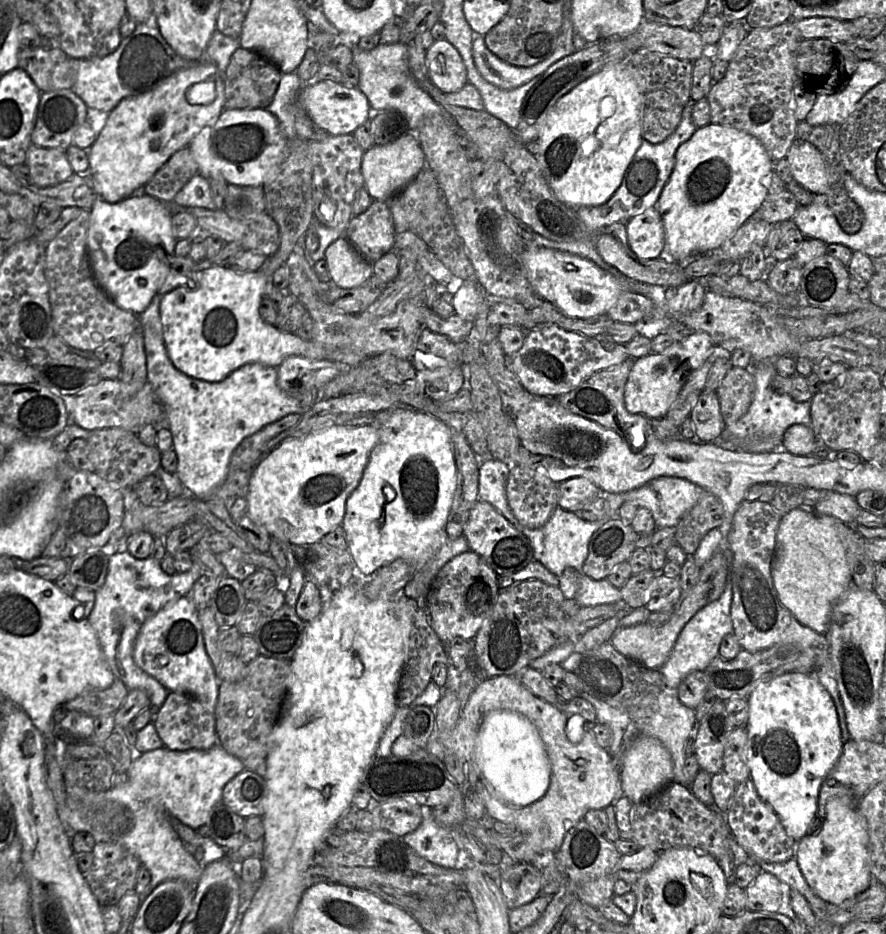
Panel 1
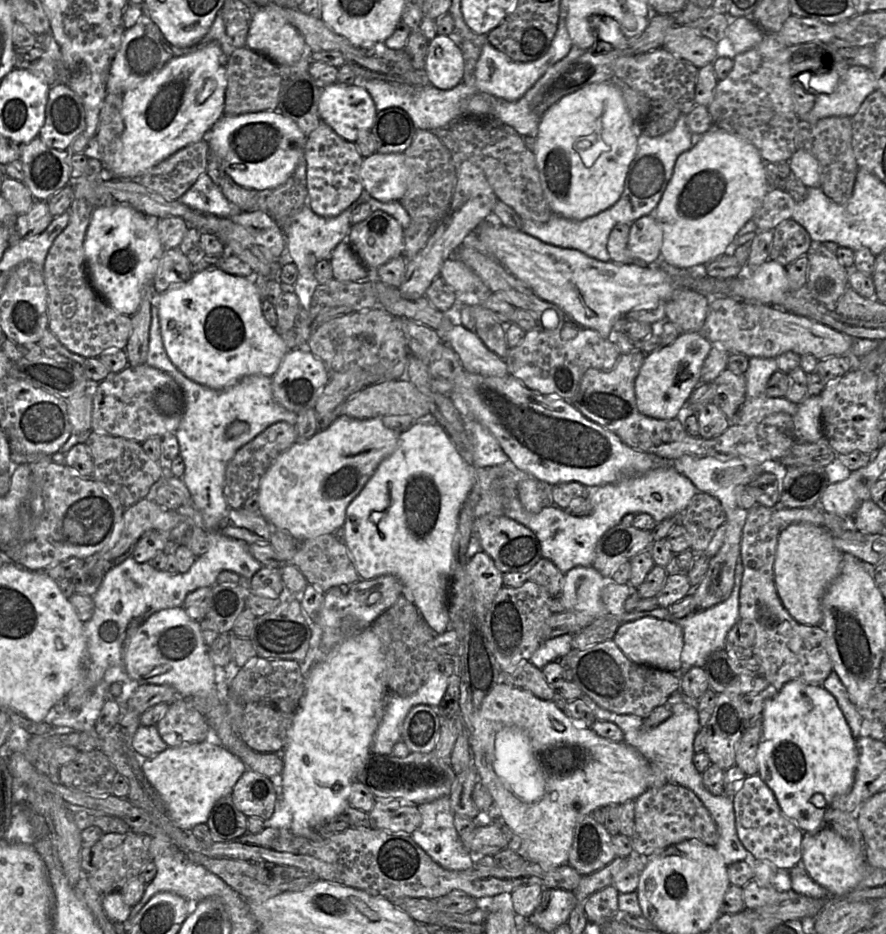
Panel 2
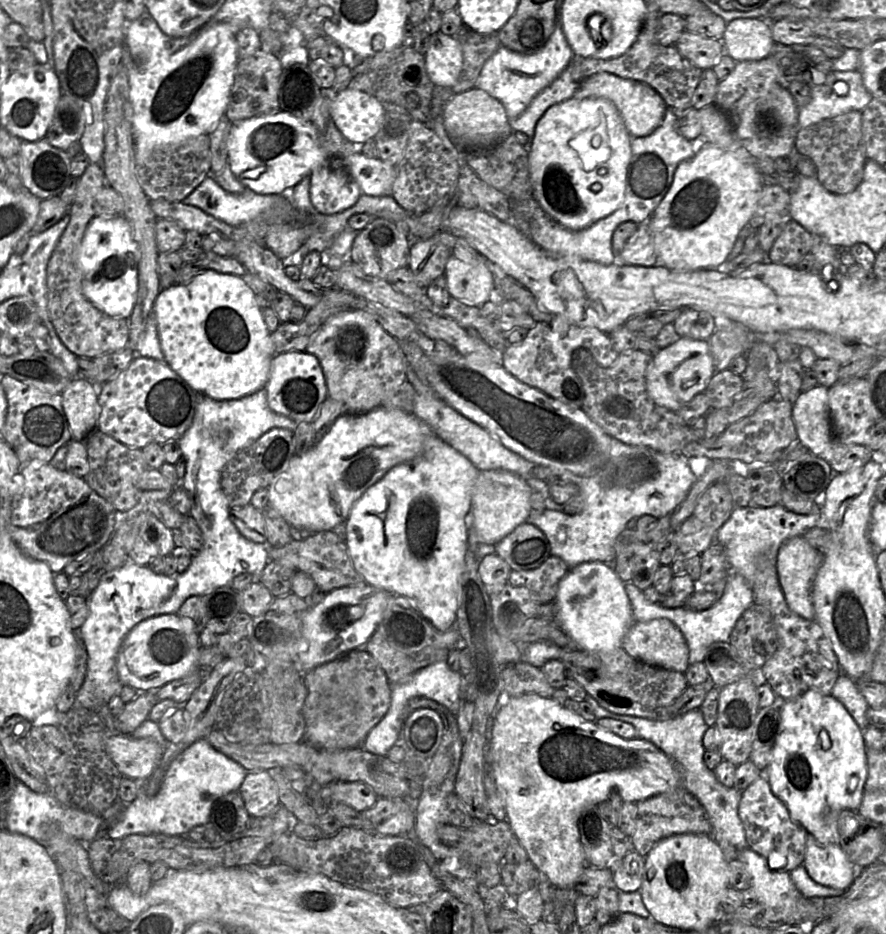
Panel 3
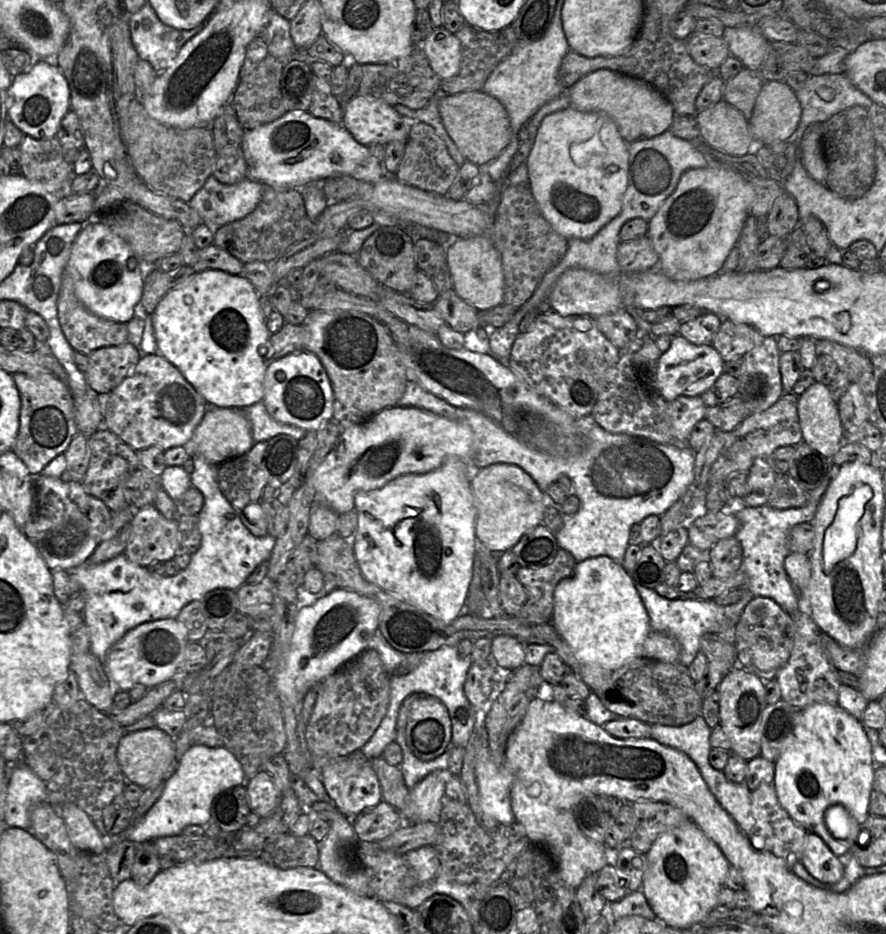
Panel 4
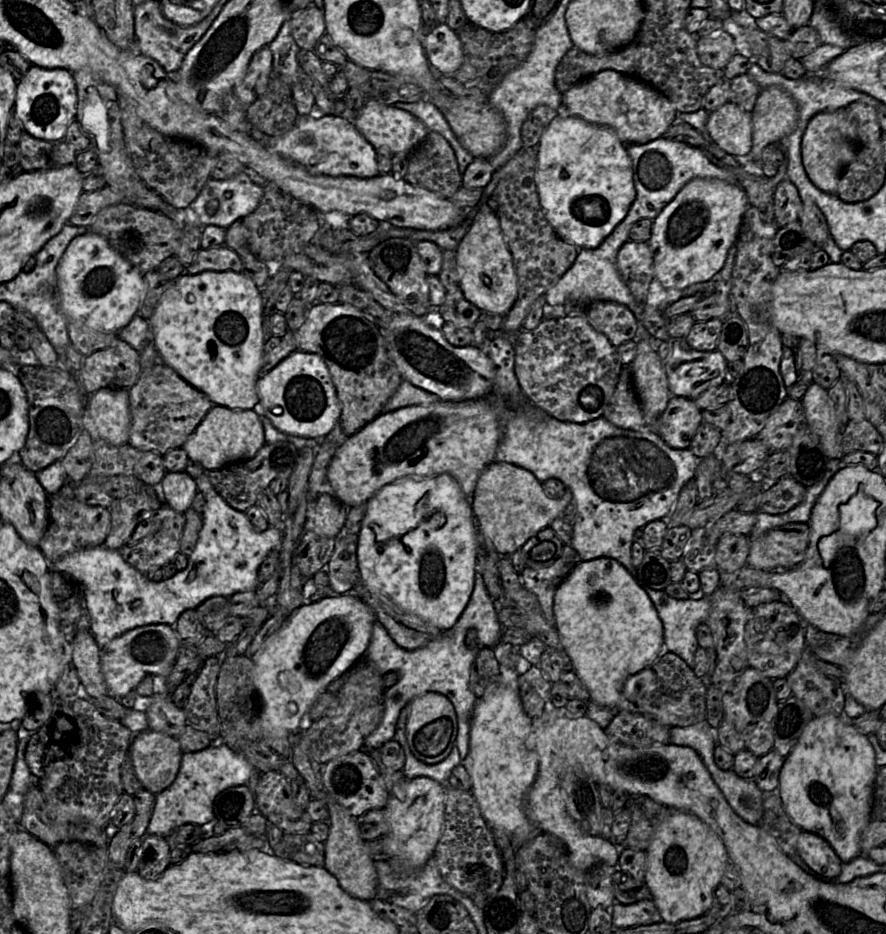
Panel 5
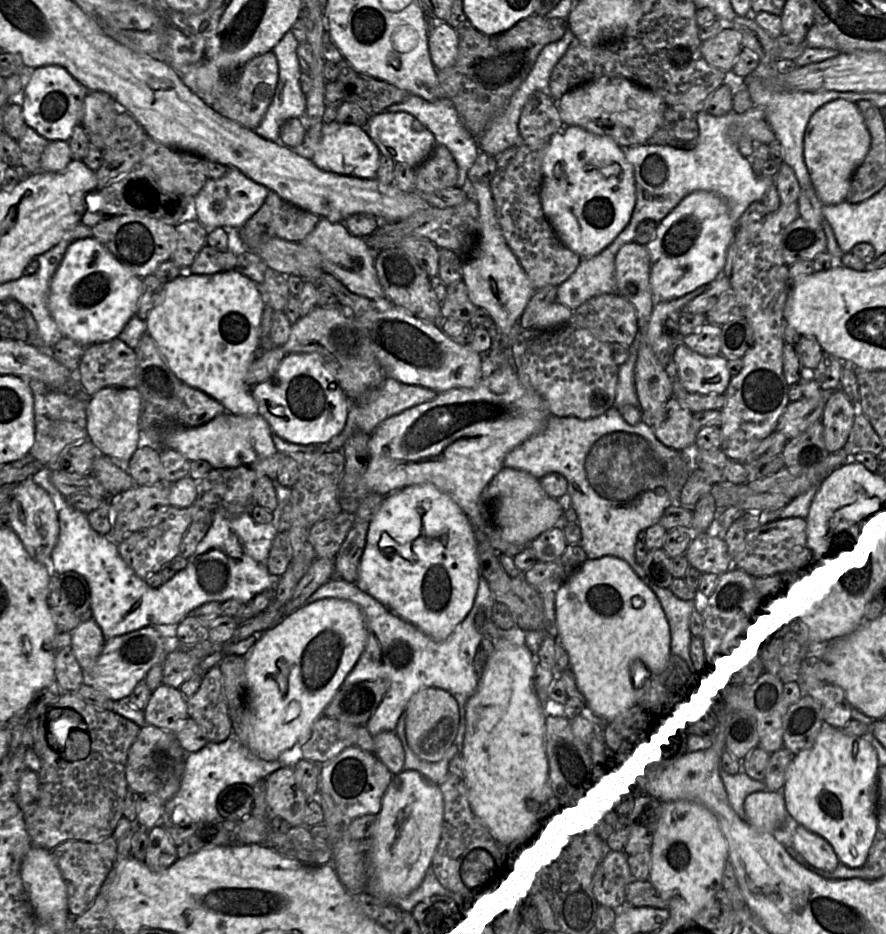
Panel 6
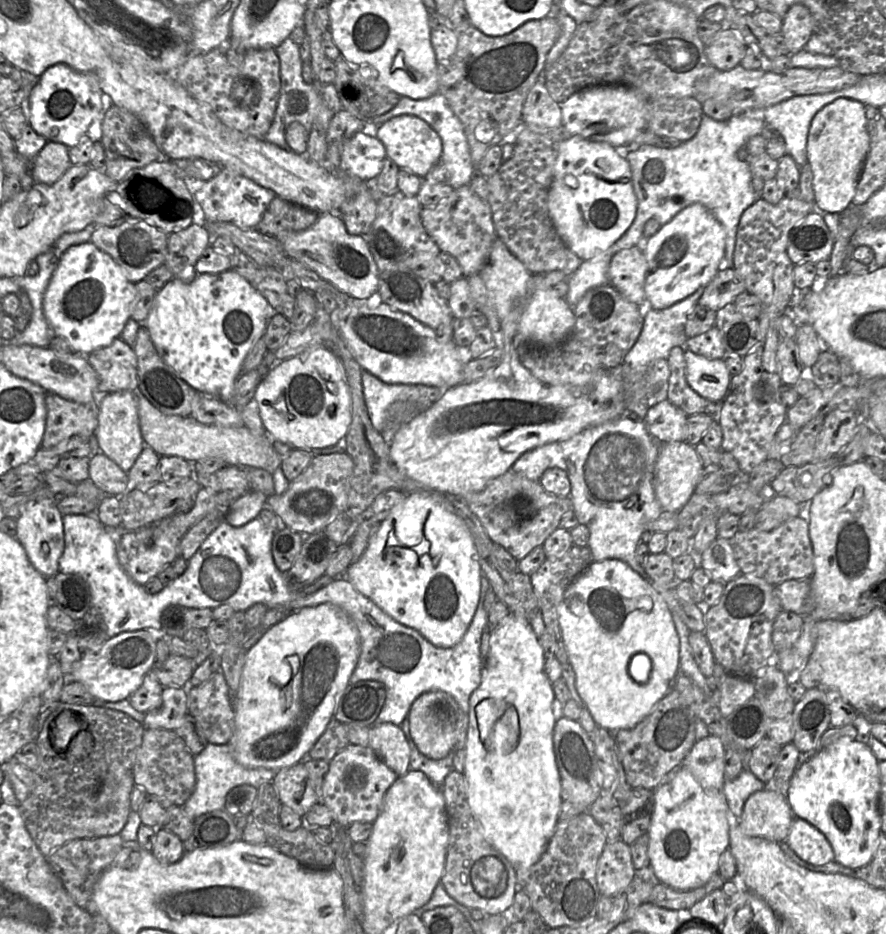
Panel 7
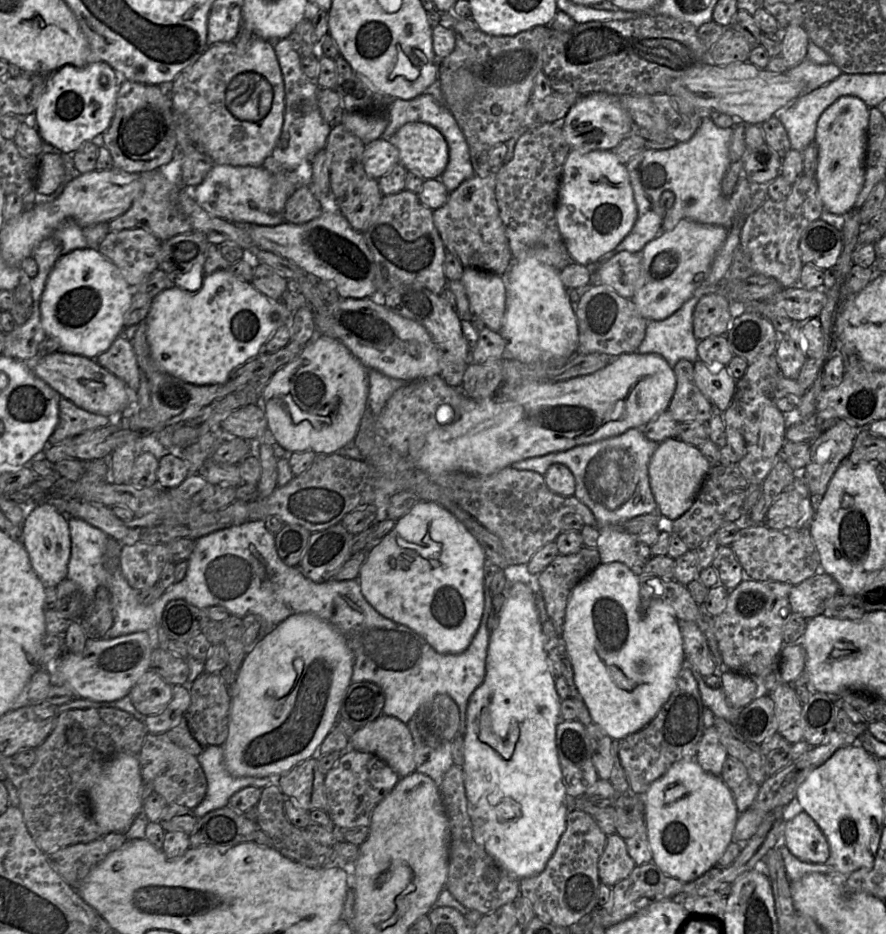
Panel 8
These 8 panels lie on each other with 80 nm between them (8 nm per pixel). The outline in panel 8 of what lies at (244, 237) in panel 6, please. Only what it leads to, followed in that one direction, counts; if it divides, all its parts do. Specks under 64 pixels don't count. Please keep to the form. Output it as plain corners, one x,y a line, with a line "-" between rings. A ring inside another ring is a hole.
300,185
284,205
285,222
303,224
319,217
323,212
320,201
314,195
311,185

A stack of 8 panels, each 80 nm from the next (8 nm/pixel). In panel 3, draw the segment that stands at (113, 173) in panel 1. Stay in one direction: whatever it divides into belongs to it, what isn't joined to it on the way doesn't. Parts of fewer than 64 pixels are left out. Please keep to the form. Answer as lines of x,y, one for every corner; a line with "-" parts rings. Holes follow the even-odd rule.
220,23
166,61
147,69
128,68
136,169
157,147
209,134
225,117
239,61
235,35
230,24

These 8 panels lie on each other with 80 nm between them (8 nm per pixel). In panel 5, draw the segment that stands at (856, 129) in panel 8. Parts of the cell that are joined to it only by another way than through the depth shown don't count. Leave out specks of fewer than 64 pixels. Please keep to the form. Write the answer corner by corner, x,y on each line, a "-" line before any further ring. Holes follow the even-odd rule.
844,110
821,112
809,121
801,142
802,162
811,182
823,192
836,194
843,169
855,158
855,146
841,133

